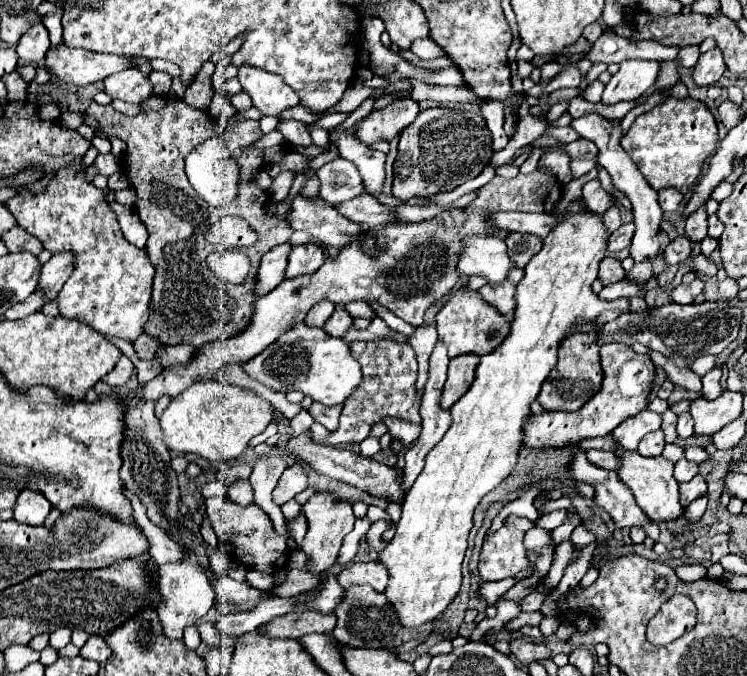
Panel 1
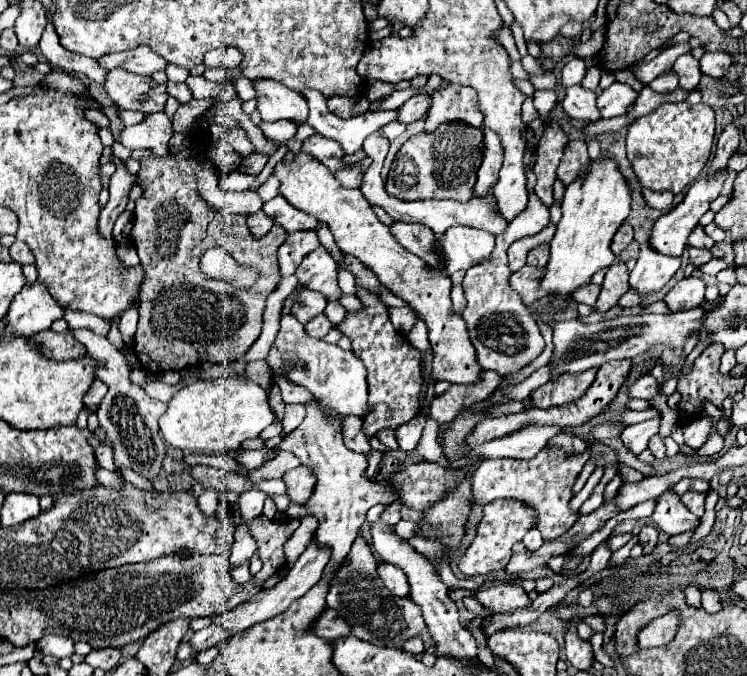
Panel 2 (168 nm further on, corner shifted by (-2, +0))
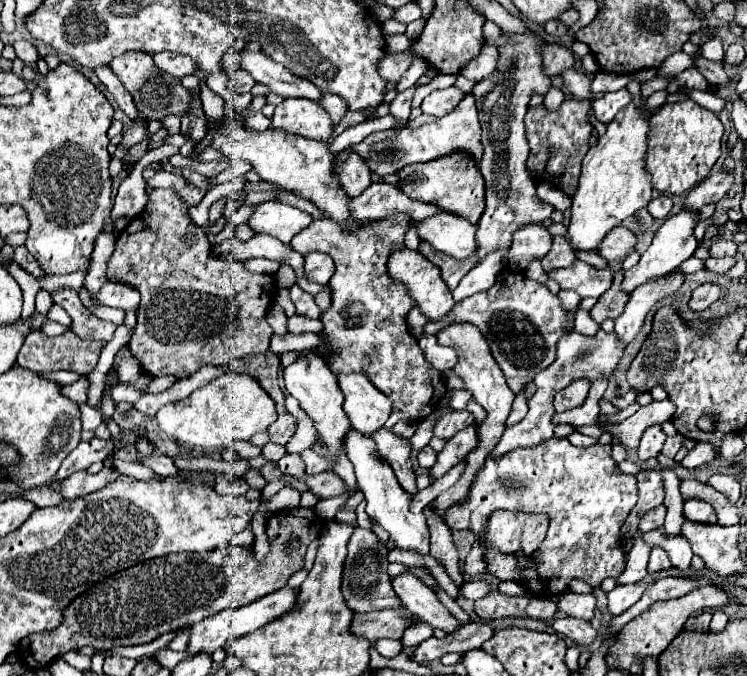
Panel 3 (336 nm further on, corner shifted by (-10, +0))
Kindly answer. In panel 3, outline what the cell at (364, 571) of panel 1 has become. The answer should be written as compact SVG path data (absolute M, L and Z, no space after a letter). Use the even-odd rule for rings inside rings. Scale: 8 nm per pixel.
M402 573L392 579L392 587L406 609L418 615L420 621L428 621L432 627L444 633L454 633L462 623L438 601L436 593L426 587L414 573Z

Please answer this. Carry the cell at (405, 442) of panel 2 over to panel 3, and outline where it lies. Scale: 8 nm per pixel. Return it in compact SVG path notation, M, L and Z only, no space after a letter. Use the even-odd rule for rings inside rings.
M426 445L426 447L420 451L420 455L418 455L420 467L426 467L426 469L430 469L430 467L434 465L434 459L436 459L436 451L434 451L430 445Z

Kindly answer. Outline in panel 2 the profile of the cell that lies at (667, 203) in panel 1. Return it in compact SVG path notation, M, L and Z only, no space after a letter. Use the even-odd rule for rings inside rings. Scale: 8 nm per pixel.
M648 189L648 191L644 191L644 199L650 207L664 211L664 209L670 209L670 205L674 201L674 195L670 191L650 191Z

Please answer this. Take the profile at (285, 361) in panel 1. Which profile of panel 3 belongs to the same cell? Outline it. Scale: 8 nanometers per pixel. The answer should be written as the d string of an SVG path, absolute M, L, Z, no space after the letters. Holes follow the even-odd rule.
M362 373L338 375L338 383L346 397L344 411L350 425L364 435L382 429L392 413L392 399L378 391Z

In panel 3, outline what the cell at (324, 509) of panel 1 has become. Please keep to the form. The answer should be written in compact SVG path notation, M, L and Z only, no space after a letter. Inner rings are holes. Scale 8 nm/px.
M282 587L246 607L238 607L238 609L226 609L222 613L216 613L214 617L208 617L200 623L194 623L190 627L190 639L188 639L188 647L186 647L186 653L188 657L194 657L194 655L200 655L200 653L208 653L212 655L216 649L224 647L230 639L236 639L236 637L242 637L270 621L274 621L276 617L280 617L282 613L290 611L294 607L294 601L296 601L296 591L290 589L290 587Z

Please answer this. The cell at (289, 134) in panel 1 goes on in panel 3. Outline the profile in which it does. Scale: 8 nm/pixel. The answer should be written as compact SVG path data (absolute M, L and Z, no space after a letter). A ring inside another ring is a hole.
M346 149L336 155L336 161L340 163L340 183L346 195L350 195L350 199L362 195L370 183L370 169L366 167L364 159Z

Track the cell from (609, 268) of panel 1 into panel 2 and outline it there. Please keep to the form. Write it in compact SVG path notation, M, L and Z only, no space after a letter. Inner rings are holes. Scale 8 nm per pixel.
M618 261L618 263L610 265L608 271L606 271L602 291L600 291L600 297L594 305L594 309L604 313L610 307L618 305L618 299L626 293L626 289L628 289L628 269L622 261Z

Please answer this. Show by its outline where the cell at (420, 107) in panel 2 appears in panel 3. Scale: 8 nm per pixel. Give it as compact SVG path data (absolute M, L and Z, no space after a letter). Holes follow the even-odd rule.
M448 87L448 89L436 89L432 91L424 101L422 101L422 113L432 115L432 117L444 117L450 113L462 99L466 97L464 91L458 87Z

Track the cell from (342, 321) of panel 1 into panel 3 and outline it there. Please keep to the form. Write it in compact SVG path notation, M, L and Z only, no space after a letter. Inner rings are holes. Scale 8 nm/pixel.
M292 315L288 319L288 331L290 333L296 333L296 335L298 333L308 333L308 331L320 333L322 331L322 323L318 319L306 319L302 315Z

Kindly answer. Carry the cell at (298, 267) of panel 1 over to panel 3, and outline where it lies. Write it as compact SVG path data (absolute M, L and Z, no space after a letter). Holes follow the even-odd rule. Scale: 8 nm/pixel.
M310 253L310 255L306 255L304 271L310 281L326 285L334 273L334 263L332 263L330 255L326 255L326 253Z

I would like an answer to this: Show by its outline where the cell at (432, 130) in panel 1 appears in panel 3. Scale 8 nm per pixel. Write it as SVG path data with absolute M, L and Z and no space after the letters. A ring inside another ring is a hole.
M454 153L448 157L440 157L428 163L414 163L404 167L400 173L402 193L406 193L414 201L436 205L448 213L460 215L468 219L470 223L478 223L482 211L484 211L484 179L470 155Z

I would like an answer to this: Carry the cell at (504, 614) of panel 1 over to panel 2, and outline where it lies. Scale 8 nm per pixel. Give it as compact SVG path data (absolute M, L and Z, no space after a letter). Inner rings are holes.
M374 505L366 515L366 519L370 523L374 523L374 527L372 527L372 545L374 545L376 553L382 557L382 561L394 563L406 573L408 583L410 583L410 599L416 605L420 605L424 621L428 625L428 631L436 641L438 655L452 655L454 659L476 659L476 640L472 637L470 631L466 631L460 625L458 609L456 609L454 601L448 597L448 587L440 581L440 577L434 573L430 563L420 553L416 553L404 539L400 539L396 535L394 527L378 525L378 517L380 517L382 511L384 511L384 505Z

